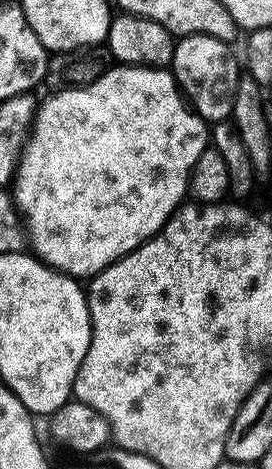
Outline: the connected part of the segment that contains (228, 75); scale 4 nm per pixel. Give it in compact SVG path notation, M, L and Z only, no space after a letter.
M196 33L180 38L173 47L171 72L194 113L206 123L230 120L237 94L237 61L228 44L214 37Z

